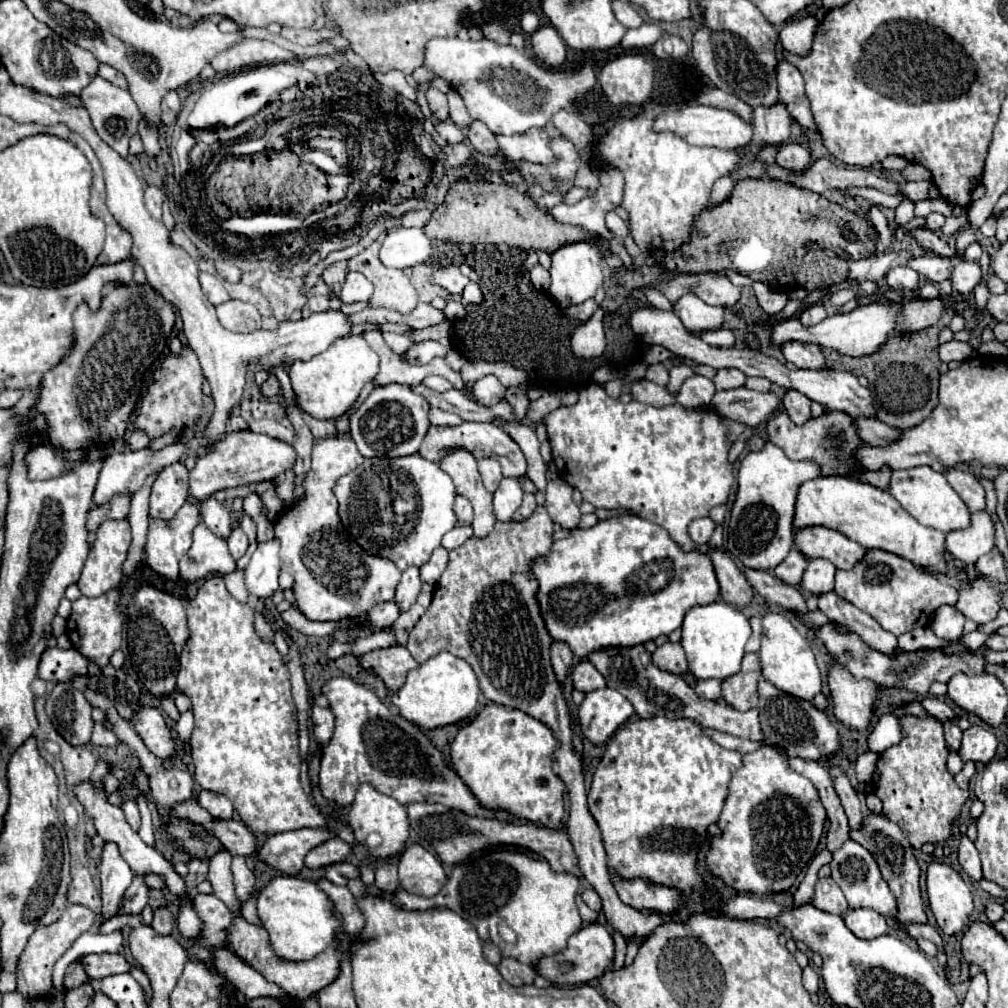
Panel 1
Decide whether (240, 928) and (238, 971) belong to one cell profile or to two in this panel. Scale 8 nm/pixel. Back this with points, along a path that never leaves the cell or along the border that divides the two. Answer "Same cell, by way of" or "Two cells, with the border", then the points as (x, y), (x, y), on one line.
Two cells, with the border (224, 947), (227, 950), (233, 951), (233, 954), (236, 954), (242, 961), (249, 963), (249, 966), (259, 972), (267, 982), (276, 985)

